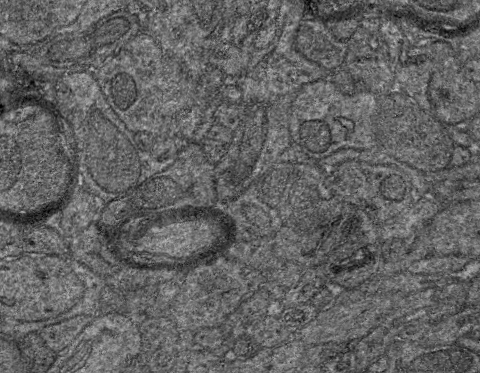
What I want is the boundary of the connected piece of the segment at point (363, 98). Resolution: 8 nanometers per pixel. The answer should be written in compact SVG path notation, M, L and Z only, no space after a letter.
M327 78L307 83L298 92L290 109L289 131L293 144L317 162L343 148L370 149L376 144L377 103L378 96L367 89L345 94Z

